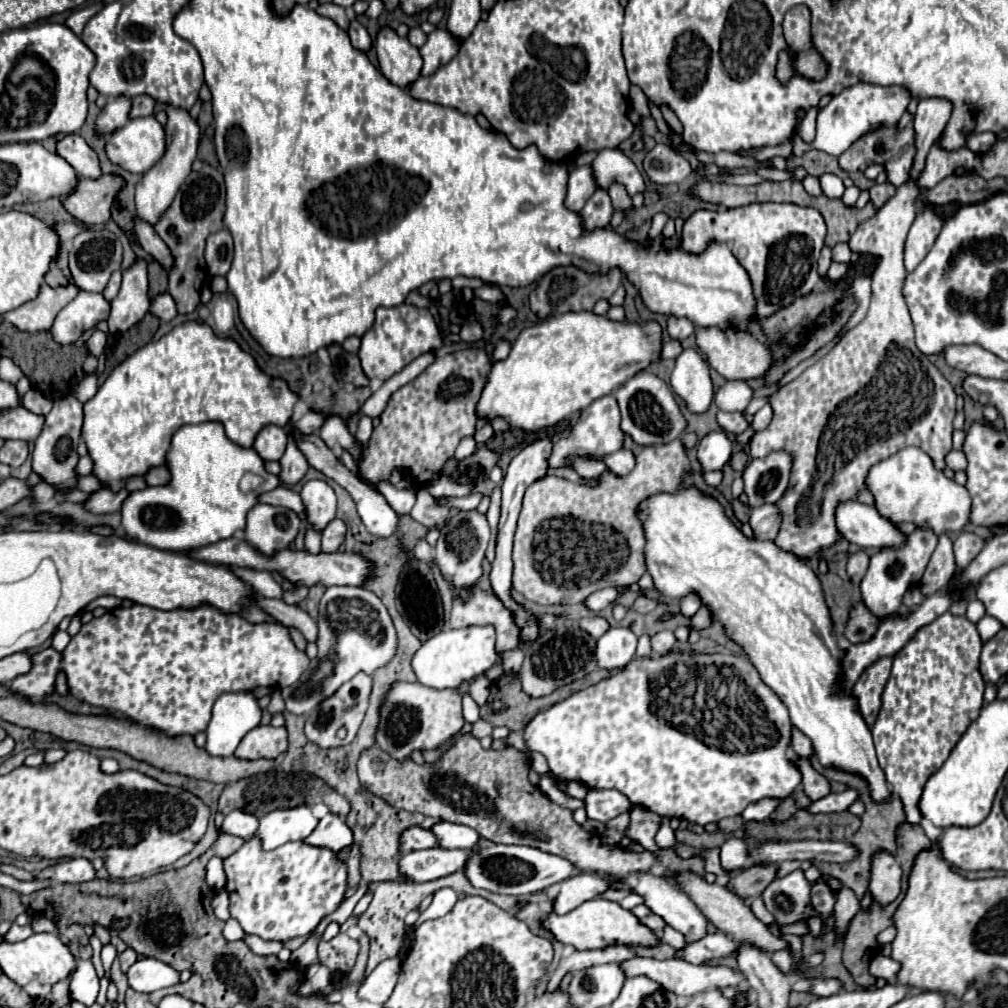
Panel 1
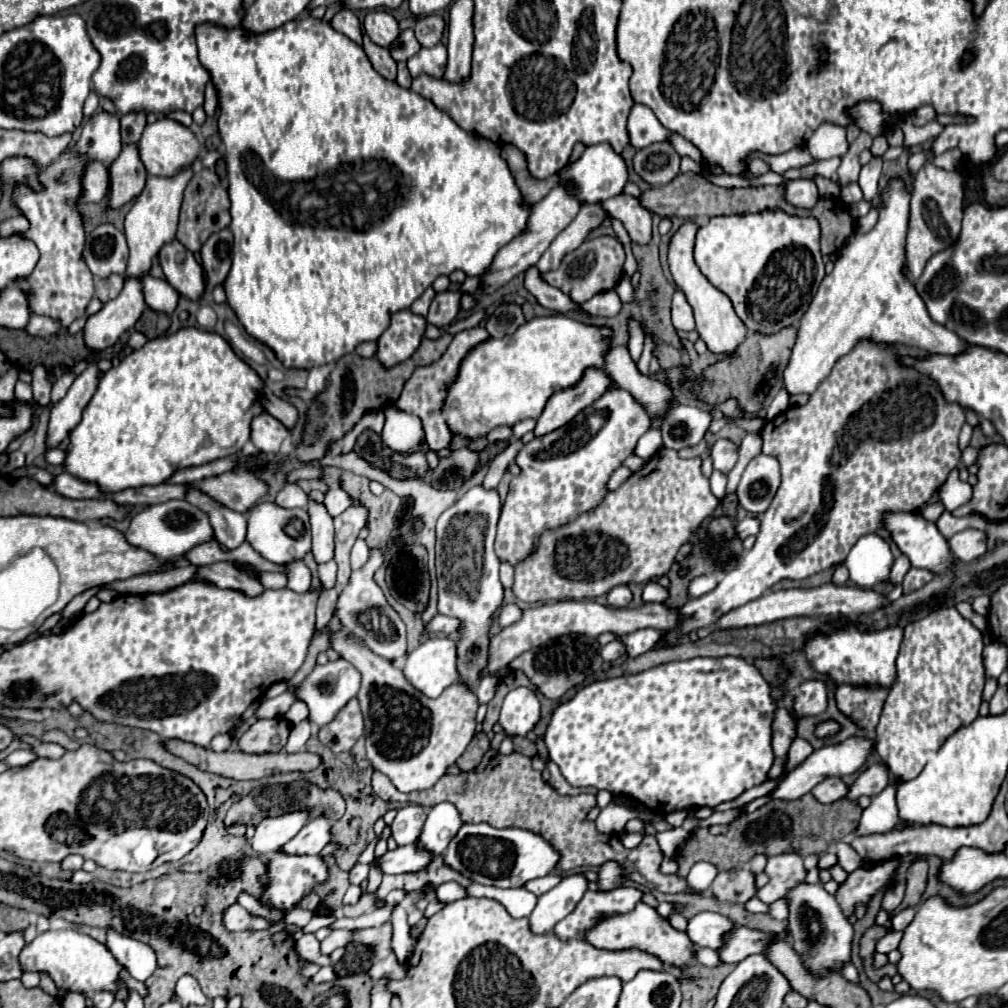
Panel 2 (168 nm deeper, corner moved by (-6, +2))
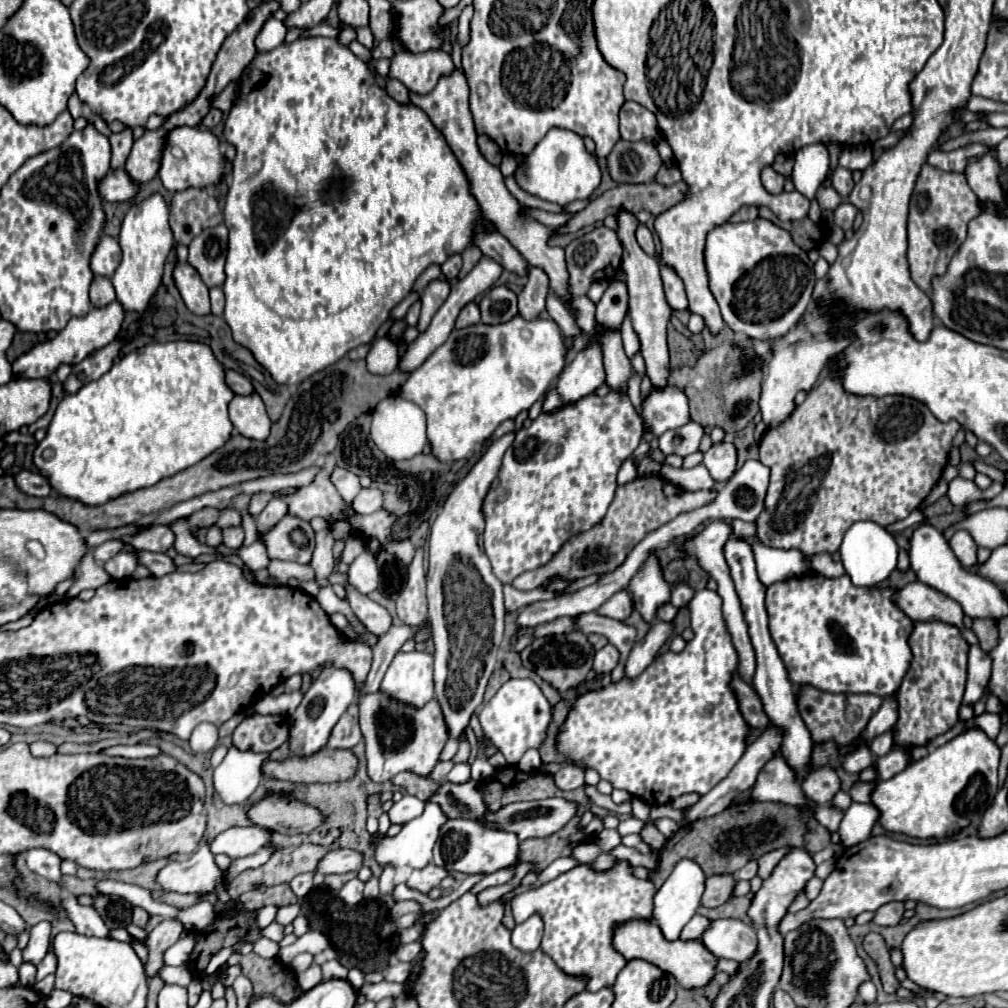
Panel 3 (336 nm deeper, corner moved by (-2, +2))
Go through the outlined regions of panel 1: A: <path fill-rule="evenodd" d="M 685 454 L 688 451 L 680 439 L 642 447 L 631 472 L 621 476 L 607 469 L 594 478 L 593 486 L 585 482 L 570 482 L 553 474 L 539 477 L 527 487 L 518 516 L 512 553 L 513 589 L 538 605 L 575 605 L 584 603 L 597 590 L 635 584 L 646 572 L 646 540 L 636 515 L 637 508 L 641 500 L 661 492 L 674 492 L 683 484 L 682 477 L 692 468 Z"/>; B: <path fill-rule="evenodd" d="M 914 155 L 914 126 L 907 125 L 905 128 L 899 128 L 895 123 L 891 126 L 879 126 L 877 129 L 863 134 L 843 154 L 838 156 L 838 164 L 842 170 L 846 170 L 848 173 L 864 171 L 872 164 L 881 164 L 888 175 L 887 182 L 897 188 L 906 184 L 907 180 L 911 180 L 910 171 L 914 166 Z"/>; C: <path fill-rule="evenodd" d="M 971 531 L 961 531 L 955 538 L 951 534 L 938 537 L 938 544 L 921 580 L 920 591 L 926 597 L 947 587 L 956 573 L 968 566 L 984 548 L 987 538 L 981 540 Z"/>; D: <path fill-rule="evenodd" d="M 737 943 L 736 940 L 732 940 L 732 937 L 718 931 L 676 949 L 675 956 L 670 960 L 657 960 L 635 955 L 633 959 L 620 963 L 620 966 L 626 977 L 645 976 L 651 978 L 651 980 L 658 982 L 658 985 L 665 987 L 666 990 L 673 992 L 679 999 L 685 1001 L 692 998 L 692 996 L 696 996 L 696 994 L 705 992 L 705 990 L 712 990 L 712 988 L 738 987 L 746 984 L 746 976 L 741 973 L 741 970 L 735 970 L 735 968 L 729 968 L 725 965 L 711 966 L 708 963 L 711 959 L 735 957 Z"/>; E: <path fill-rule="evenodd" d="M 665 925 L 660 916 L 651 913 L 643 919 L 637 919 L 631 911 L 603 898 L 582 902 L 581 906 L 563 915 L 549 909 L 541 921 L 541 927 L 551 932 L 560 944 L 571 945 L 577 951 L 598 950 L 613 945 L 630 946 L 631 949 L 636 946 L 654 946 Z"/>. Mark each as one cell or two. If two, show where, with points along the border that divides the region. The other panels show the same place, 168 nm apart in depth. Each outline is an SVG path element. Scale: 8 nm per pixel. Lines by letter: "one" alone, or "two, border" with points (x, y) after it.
A: one
B: one
C: two, border (953, 538), (953, 557), (959, 569)
D: two, border (674, 957), (695, 964), (707, 963)
E: two, border (639, 919), (641, 923), (659, 936)

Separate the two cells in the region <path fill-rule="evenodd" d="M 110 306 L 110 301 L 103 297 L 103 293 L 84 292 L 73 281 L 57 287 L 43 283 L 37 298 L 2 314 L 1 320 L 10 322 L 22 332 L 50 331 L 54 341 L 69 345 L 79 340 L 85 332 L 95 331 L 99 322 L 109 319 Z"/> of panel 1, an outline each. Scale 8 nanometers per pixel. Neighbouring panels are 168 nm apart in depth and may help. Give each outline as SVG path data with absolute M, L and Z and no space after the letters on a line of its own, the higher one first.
M73 281L57 287L43 283L37 298L2 314L1 320L10 322L22 332L50 331L54 319L77 293L78 287Z
M78 289L77 296L54 319L50 335L59 344L74 344L85 332L95 331L99 322L109 319L110 306L103 293Z

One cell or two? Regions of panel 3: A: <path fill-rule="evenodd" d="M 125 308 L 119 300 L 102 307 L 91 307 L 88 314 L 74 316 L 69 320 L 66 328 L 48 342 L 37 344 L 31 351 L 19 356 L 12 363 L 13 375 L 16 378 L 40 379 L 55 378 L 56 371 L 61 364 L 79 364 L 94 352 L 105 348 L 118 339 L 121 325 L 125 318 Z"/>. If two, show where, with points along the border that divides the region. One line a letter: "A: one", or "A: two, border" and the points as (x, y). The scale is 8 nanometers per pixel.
A: one

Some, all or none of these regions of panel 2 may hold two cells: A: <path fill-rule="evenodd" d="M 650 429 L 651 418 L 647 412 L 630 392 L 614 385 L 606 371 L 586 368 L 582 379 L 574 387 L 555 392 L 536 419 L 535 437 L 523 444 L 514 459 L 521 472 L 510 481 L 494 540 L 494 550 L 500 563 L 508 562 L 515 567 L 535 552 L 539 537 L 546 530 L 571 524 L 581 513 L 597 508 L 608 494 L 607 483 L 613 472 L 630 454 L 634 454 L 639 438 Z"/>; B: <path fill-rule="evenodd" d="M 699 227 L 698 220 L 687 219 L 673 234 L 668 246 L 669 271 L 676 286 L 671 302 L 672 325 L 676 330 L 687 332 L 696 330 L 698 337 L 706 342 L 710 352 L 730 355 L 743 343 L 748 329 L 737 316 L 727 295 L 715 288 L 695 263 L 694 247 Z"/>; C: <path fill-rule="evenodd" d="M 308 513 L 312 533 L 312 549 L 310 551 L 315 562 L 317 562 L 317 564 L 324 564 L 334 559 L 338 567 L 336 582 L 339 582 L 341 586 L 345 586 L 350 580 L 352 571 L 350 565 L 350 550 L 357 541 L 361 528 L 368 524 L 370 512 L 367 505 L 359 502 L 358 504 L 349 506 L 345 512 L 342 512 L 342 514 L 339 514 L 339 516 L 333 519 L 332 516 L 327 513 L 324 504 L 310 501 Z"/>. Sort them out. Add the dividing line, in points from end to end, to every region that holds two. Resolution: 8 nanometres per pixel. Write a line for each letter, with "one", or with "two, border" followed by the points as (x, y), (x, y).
A: two, border (614, 385), (609, 387), (563, 425), (543, 435), (535, 436)
B: two, border (676, 287), (684, 294), (692, 309), (696, 329)
C: two, border (334, 519), (334, 539), (334, 558)

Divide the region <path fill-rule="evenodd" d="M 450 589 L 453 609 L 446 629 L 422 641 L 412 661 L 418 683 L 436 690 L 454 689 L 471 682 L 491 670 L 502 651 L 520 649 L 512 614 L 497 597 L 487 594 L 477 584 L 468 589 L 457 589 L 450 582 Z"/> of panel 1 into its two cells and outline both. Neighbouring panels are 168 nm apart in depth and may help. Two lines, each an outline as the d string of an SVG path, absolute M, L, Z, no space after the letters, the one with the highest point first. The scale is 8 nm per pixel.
M450 582L453 609L447 626L451 629L473 625L492 624L496 631L495 649L501 654L505 649L520 649L518 629L511 612L493 594L481 590L478 585L457 589Z
M478 624L459 629L447 626L433 638L422 641L419 650L413 656L413 671L418 683L436 690L454 689L485 675L499 659L495 643L496 631L492 624Z

